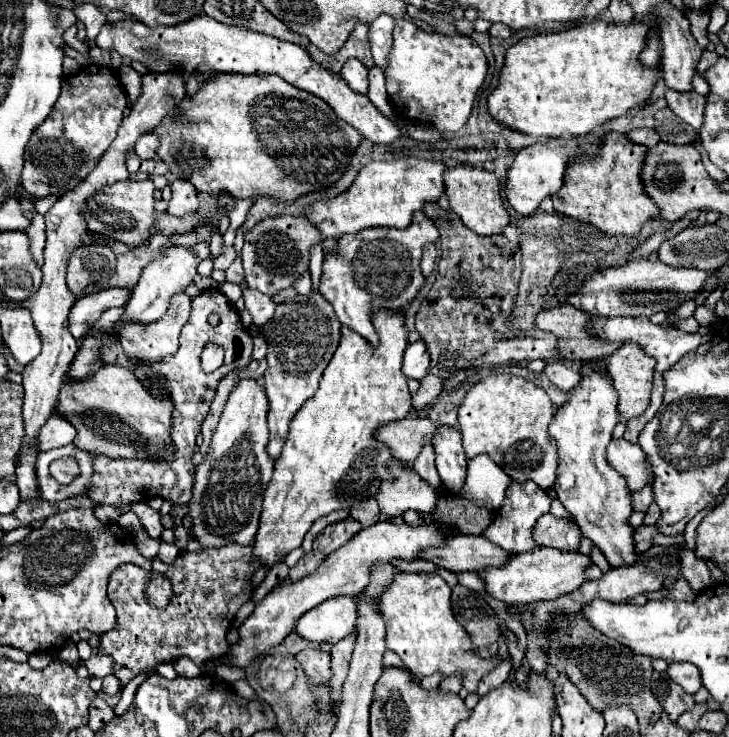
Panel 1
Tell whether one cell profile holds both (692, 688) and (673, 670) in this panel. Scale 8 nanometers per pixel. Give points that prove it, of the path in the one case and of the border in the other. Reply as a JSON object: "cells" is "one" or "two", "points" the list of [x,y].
{"cells":"one","points":[[681,680]]}

